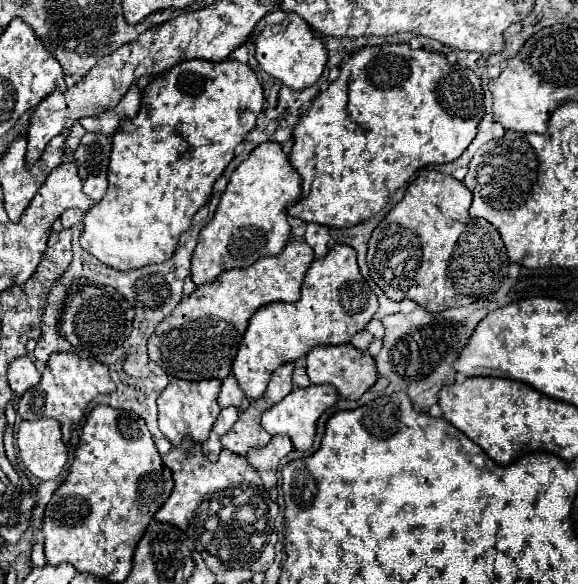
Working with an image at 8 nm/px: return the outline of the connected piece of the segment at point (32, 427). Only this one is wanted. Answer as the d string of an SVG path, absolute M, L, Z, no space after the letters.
M42 418L42 420L34 420L34 422L22 420L18 426L18 432L16 432L16 444L18 444L18 454L20 454L24 468L38 480L58 478L68 462L68 448L60 436L60 424L52 418Z

